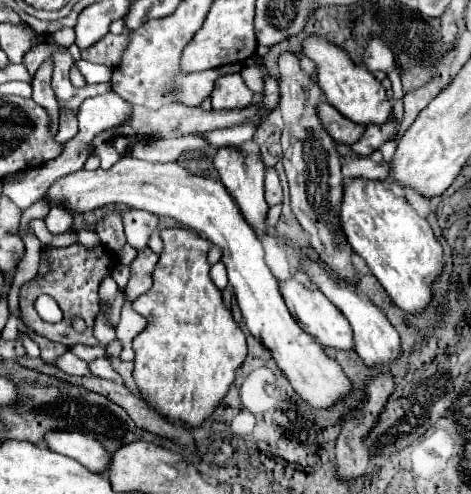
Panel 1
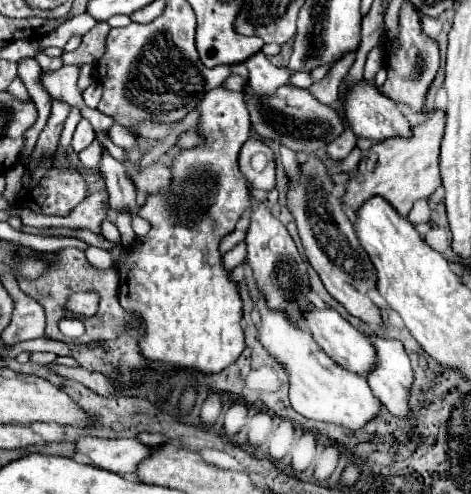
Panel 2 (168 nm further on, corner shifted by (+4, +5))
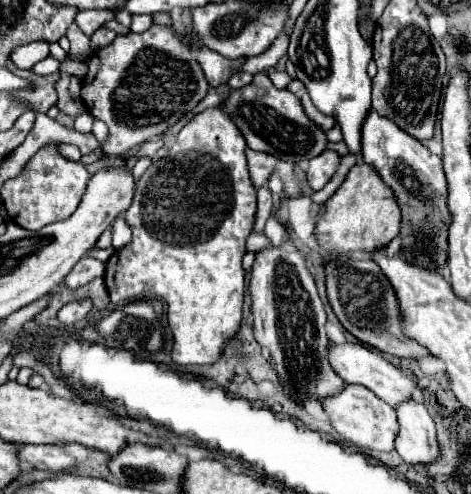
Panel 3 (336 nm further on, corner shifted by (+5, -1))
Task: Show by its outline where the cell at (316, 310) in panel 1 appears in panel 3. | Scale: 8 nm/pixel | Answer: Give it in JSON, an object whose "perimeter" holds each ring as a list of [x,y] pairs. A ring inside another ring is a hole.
{"perimeter":[[[331,343],[329,345],[329,361],[331,361],[333,369],[337,371],[337,375],[345,383],[367,387],[369,391],[373,391],[379,399],[383,399],[393,409],[397,409],[403,401],[413,399],[417,389],[423,389],[423,387],[419,387],[419,383],[415,383],[413,379],[403,375],[397,367],[393,367],[389,361],[385,361],[379,353],[375,353],[369,347],[359,345],[359,343],[343,343],[343,345]]]}

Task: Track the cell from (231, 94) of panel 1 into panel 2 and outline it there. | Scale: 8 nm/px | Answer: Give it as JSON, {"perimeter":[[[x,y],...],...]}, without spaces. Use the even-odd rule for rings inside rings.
{"perimeter":[[[218,87],[218,89],[212,89],[210,93],[206,93],[206,97],[202,99],[202,103],[198,105],[200,109],[200,135],[206,139],[206,145],[198,147],[198,149],[184,149],[180,153],[176,153],[174,161],[172,161],[172,169],[174,169],[174,189],[170,189],[170,197],[148,197],[144,207],[140,209],[140,217],[148,219],[152,229],[148,231],[146,237],[140,237],[136,239],[136,243],[126,249],[126,255],[122,257],[120,261],[120,267],[118,267],[118,273],[120,273],[120,305],[124,309],[132,309],[136,313],[142,315],[144,323],[146,323],[146,331],[144,335],[138,339],[138,345],[140,345],[140,353],[142,357],[150,359],[150,361],[166,361],[174,367],[188,367],[188,369],[198,369],[200,373],[204,375],[214,375],[214,373],[220,373],[222,369],[226,369],[228,365],[232,365],[240,353],[244,351],[244,333],[242,333],[242,301],[240,301],[240,295],[238,295],[238,287],[236,283],[232,283],[228,279],[228,273],[224,271],[222,263],[220,263],[220,251],[218,251],[218,245],[220,245],[220,239],[226,235],[226,233],[232,233],[234,231],[234,225],[236,221],[242,217],[242,213],[250,207],[250,191],[248,191],[248,185],[246,185],[246,179],[242,177],[240,169],[238,169],[238,151],[240,147],[246,143],[248,135],[250,135],[250,117],[248,117],[248,107],[246,107],[246,101],[244,101],[244,93],[242,91],[230,91],[226,87]]]}

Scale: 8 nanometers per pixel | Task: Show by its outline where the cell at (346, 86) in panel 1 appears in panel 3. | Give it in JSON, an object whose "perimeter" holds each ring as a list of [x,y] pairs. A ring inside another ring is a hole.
{"perimeter":[[[375,111],[363,123],[361,129],[361,145],[363,145],[363,161],[371,165],[381,181],[391,187],[395,199],[401,209],[401,255],[405,261],[435,271],[447,263],[447,235],[451,211],[447,207],[447,179],[443,173],[441,157],[429,153],[429,149],[405,135],[393,121],[381,119]]]}

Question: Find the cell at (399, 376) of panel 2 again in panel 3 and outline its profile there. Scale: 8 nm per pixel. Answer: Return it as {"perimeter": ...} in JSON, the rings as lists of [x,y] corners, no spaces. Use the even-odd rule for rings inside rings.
{"perimeter":[[[409,401],[397,407],[399,435],[395,449],[409,465],[429,465],[439,457],[435,421],[421,401]]]}

